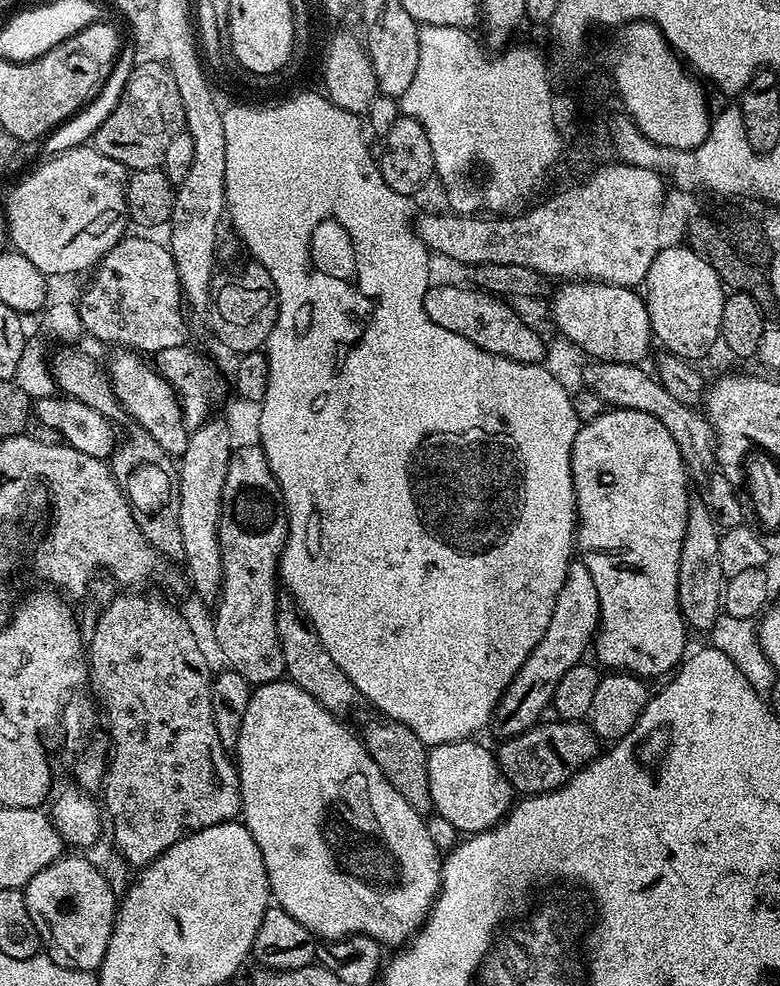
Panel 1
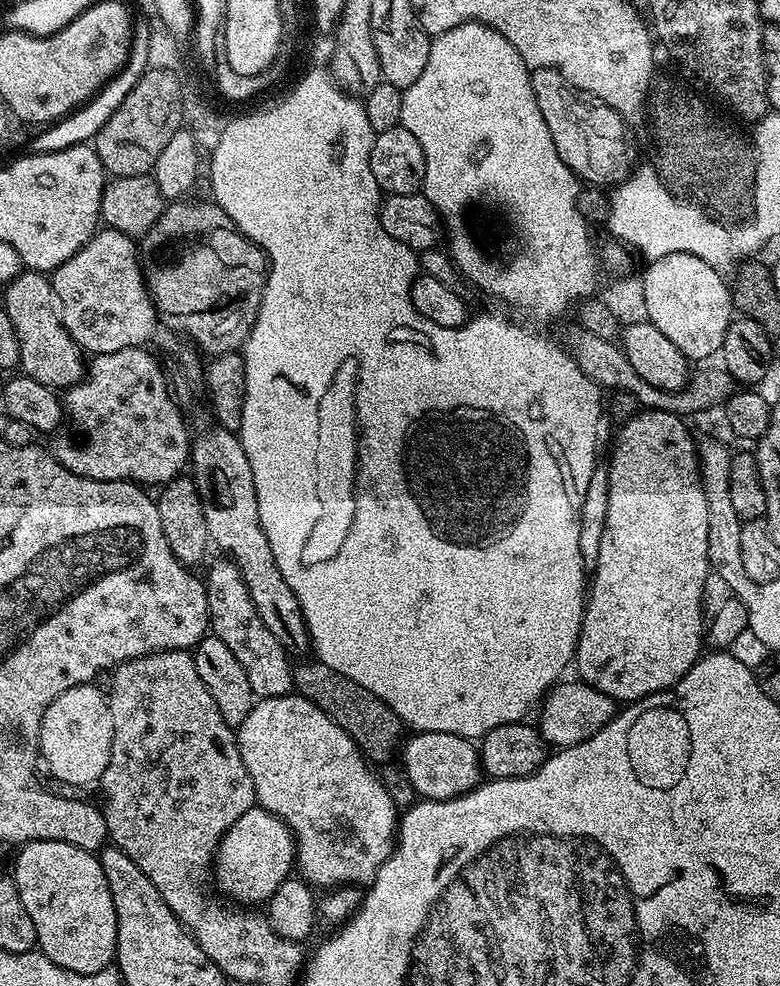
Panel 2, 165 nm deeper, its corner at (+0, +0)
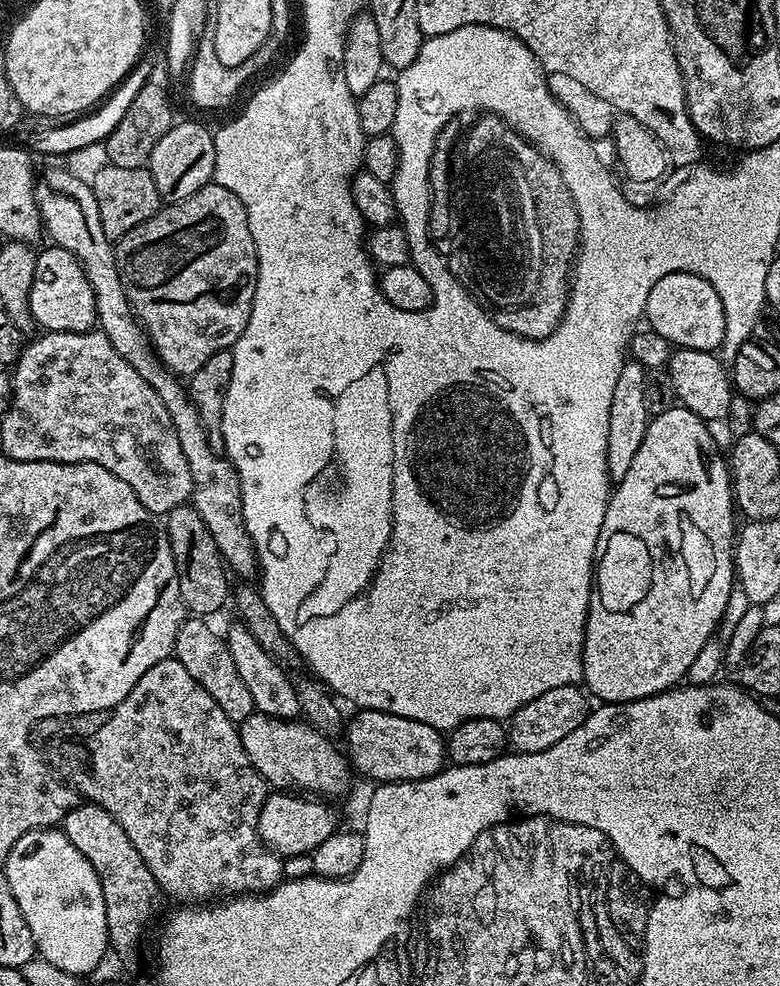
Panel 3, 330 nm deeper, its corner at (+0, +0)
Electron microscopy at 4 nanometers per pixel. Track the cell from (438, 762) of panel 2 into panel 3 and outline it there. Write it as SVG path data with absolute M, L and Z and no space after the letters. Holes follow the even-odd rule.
M360 710L357 716L347 721L346 739L348 748L346 756L351 767L356 768L364 776L376 780L372 782L399 782L401 780L425 780L440 771L446 764L446 740L441 729L426 726L426 722L414 722L410 718L402 718L398 714L385 712L369 712Z

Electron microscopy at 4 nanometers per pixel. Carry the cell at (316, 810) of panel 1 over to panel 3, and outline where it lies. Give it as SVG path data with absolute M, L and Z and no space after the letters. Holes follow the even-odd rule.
M253 712L245 720L239 721L242 746L258 774L264 783L276 790L295 790L300 794L311 794L316 798L332 798L328 796L340 796L348 788L348 772L350 764L345 753L335 748L336 744L328 739L318 729L313 728L307 722L295 720L279 720L273 716L267 716L261 712Z

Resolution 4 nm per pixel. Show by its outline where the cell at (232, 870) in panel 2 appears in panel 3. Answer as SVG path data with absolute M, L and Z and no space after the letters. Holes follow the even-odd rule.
M292 790L269 791L258 822L260 841L281 858L311 854L315 848L322 846L322 842L326 842L326 838L330 838L330 834L338 830L336 812L328 804L331 803L308 794L297 794Z

